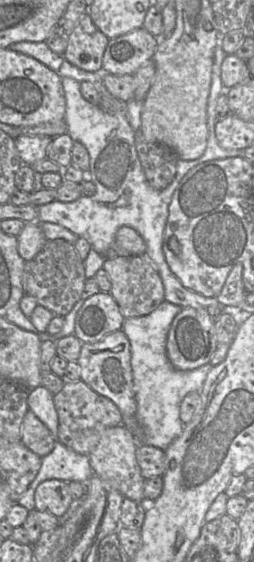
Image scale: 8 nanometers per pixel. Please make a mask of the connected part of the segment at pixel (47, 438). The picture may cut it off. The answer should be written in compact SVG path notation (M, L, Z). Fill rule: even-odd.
M29 409L22 422L21 442L38 456L44 457L52 452L56 441L48 427Z

